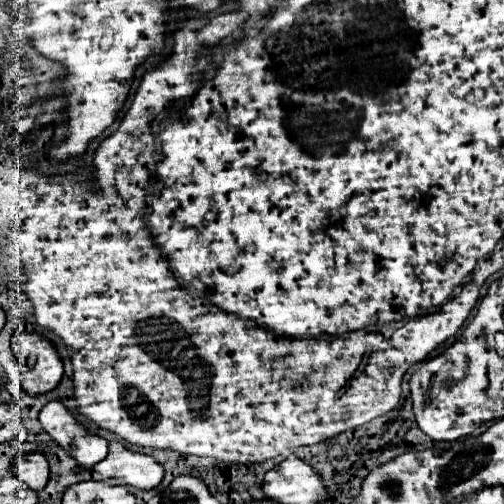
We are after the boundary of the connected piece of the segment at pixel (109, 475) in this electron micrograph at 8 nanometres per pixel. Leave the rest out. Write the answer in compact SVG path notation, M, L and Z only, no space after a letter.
M110 442L108 456L94 466L94 472L104 480L140 490L154 490L164 476L164 468L152 456L132 452L120 442Z

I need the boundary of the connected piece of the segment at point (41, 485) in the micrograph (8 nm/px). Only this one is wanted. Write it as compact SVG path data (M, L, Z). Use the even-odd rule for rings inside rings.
M32 452L32 454L18 454L14 458L12 472L26 482L28 488L32 488L36 494L42 492L48 484L48 462L44 454Z

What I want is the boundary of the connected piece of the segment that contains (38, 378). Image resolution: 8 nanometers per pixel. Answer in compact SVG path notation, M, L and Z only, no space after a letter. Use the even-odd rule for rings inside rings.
M28 332L12 338L14 358L24 368L24 390L28 396L40 396L54 390L62 378L62 360L54 346Z

